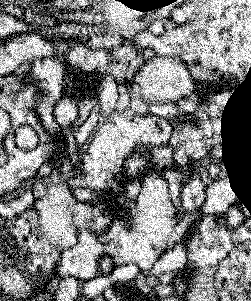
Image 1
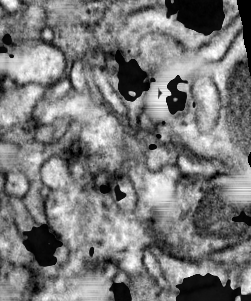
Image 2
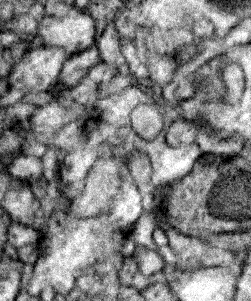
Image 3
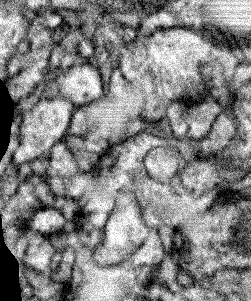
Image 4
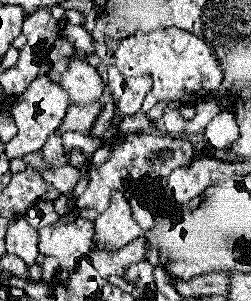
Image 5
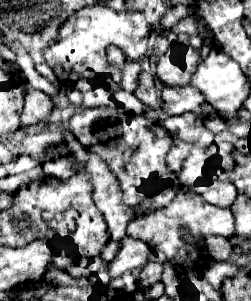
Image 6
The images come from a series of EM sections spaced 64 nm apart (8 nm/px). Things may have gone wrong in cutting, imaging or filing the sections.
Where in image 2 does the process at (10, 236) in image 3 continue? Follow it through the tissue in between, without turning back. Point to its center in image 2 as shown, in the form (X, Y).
(18, 277)

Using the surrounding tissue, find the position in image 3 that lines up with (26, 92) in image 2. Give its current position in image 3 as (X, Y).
(53, 55)

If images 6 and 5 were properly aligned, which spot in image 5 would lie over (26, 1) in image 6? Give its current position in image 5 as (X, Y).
(235, 21)

